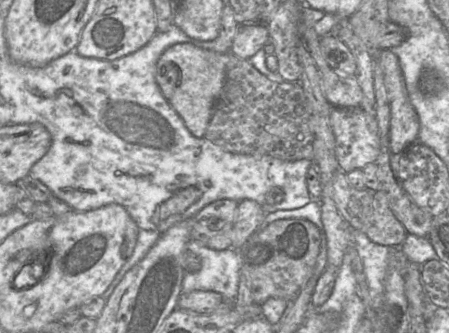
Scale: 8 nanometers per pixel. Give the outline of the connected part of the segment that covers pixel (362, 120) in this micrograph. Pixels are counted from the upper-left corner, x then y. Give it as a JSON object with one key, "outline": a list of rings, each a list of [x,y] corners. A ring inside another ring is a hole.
{"outline":[[[361,106],[332,107],[330,122],[335,137],[335,154],[346,174],[376,162],[381,145],[378,124],[373,113]]]}

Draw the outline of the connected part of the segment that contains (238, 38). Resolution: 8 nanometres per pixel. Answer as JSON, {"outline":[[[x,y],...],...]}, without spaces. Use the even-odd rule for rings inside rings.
{"outline":[[[266,23],[243,24],[237,30],[230,52],[241,59],[249,60],[264,48],[268,40]]]}

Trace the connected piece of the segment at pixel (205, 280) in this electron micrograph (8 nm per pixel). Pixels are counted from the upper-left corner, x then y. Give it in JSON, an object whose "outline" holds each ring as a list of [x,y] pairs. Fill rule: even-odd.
{"outline":[[[192,239],[187,246],[188,251],[200,257],[201,268],[197,272],[185,272],[182,293],[196,290],[214,291],[235,299],[241,274],[241,259],[238,251],[214,250]]]}

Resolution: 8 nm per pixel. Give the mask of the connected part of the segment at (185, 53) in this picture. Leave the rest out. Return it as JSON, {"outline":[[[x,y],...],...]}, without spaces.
{"outline":[[[178,43],[164,51],[157,62],[156,81],[187,129],[197,138],[205,137],[215,104],[226,79],[227,53],[206,50],[190,43]]]}

